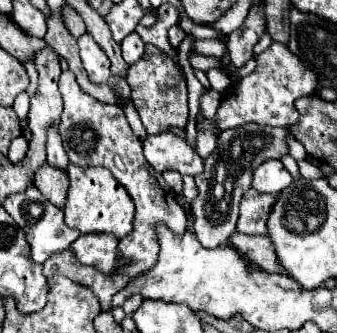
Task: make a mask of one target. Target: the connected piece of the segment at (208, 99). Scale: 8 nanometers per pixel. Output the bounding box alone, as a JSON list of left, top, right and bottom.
[200,91,220,121]

